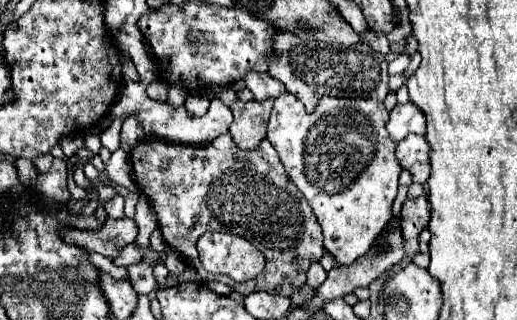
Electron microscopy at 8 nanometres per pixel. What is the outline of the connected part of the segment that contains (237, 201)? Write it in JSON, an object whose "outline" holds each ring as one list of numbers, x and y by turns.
{"outline":[[229,133,219,135,205,147,147,137,131,149,131,165,137,187,151,199,163,239,185,257,189,267,193,267,203,281,211,281,211,273,201,267,195,243,205,231,231,231,253,241,263,251,267,263,261,275,247,283,223,281,241,295,267,291,271,295,289,297,295,289,305,285,309,265,323,255,321,227,301,191,297,191,287,177,275,147,267,139,253,151,239,151]]}

